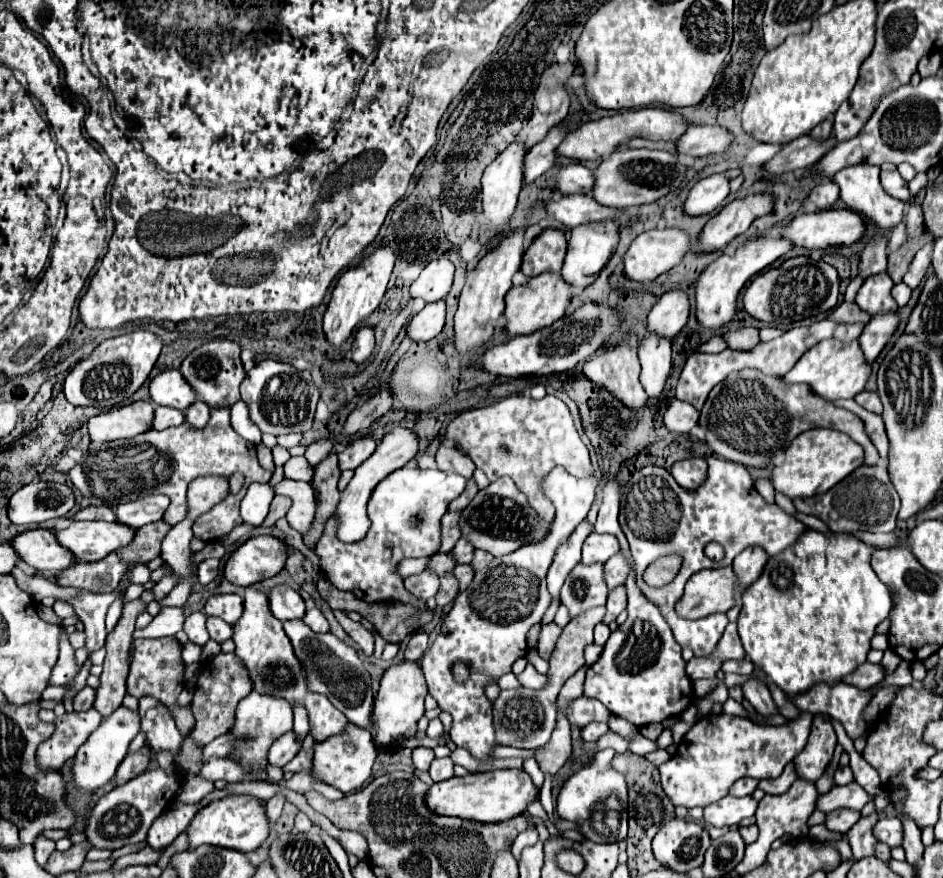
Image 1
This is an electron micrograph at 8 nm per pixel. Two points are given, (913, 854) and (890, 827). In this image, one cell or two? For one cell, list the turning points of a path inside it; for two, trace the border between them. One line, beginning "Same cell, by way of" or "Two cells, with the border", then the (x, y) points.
Two cells, with the border (897, 814), (897, 817), (902, 821), (903, 826), (903, 842), (901, 846)

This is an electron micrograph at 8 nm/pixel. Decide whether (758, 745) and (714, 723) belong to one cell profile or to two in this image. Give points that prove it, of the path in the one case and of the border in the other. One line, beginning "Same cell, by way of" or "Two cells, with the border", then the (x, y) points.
Same cell, by way of (757, 738), (734, 743), (726, 729)

